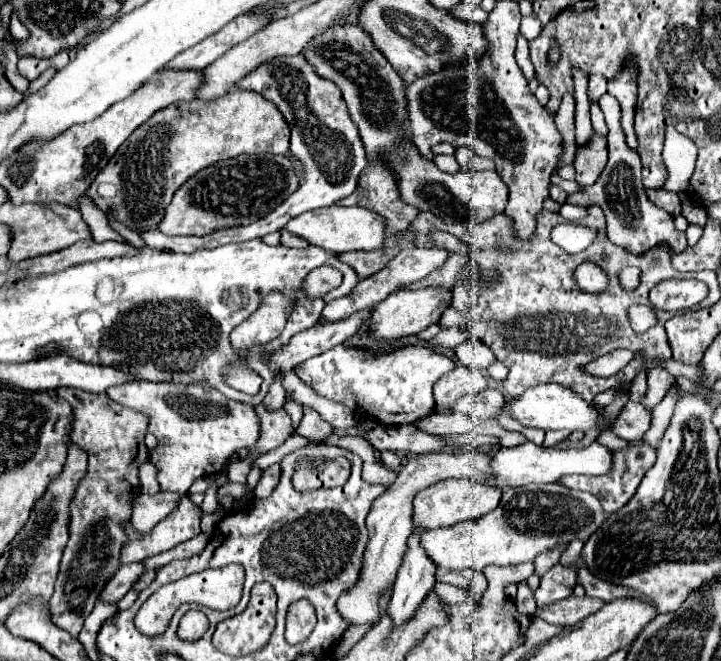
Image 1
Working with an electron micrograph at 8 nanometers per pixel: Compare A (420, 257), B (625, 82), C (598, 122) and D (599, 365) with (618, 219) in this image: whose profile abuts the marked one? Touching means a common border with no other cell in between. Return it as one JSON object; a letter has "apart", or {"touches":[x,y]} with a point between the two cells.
{"A":"apart","B":{"touches":[620,121]},"C":{"touches":[605,119]},"D":"apart"}

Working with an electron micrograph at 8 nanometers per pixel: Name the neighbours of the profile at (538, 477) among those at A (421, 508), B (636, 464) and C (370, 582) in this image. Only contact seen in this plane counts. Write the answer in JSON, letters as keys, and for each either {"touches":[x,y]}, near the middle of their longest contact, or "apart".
{"A":{"touches":[491,487]},"B":{"touches":[591,475]},"C":{"touches":[489,468]}}

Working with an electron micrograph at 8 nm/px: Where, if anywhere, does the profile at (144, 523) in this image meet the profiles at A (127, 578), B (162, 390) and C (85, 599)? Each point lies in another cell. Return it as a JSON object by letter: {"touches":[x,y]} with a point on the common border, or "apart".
{"A":"apart","B":{"touches":[172,492]},"C":{"touches":[132,505]}}

